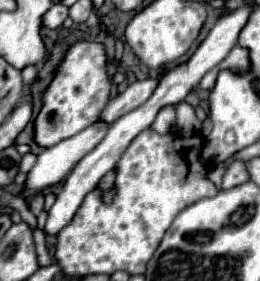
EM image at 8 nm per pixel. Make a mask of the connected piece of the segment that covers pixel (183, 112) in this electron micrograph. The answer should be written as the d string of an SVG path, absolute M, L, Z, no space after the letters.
M184 101L184 103L176 105L176 113L178 113L178 129L182 135L190 135L190 133L200 131L200 121L198 121L192 105L188 105Z

